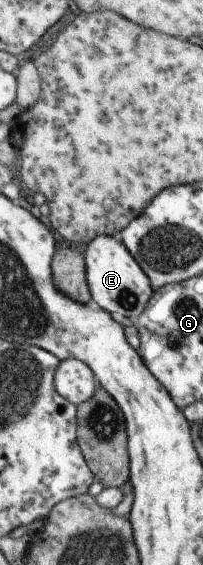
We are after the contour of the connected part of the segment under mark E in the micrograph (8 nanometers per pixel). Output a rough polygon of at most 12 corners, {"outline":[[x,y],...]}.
{"outline":[[96,236],[82,256],[91,304],[138,317],[153,290],[127,249]]}

